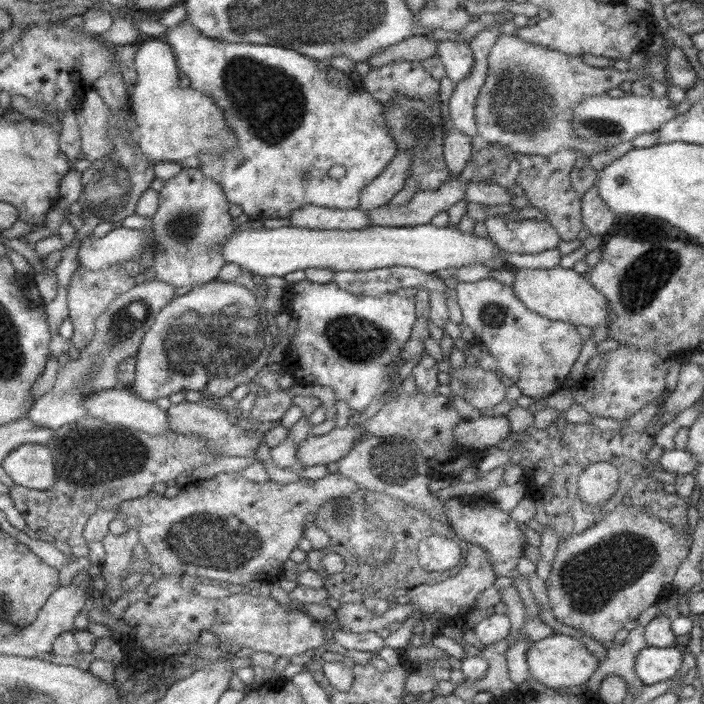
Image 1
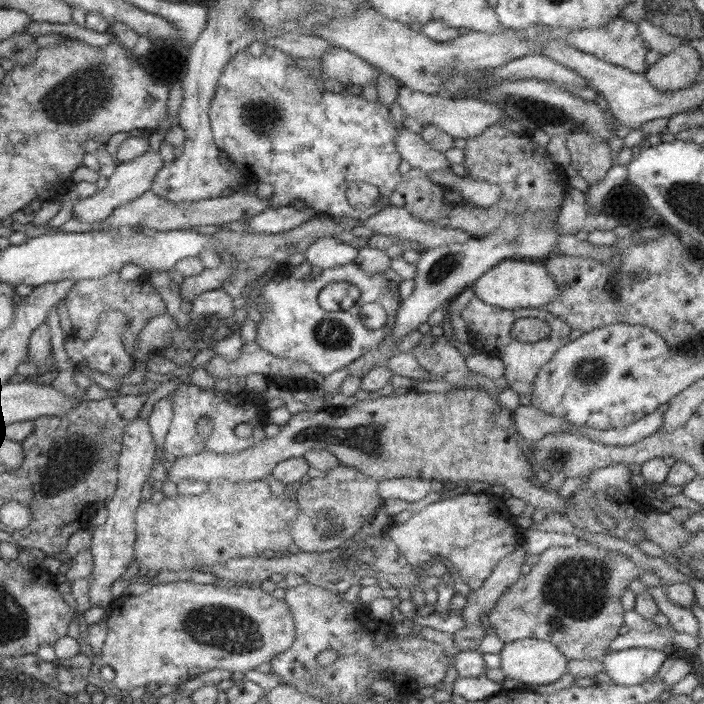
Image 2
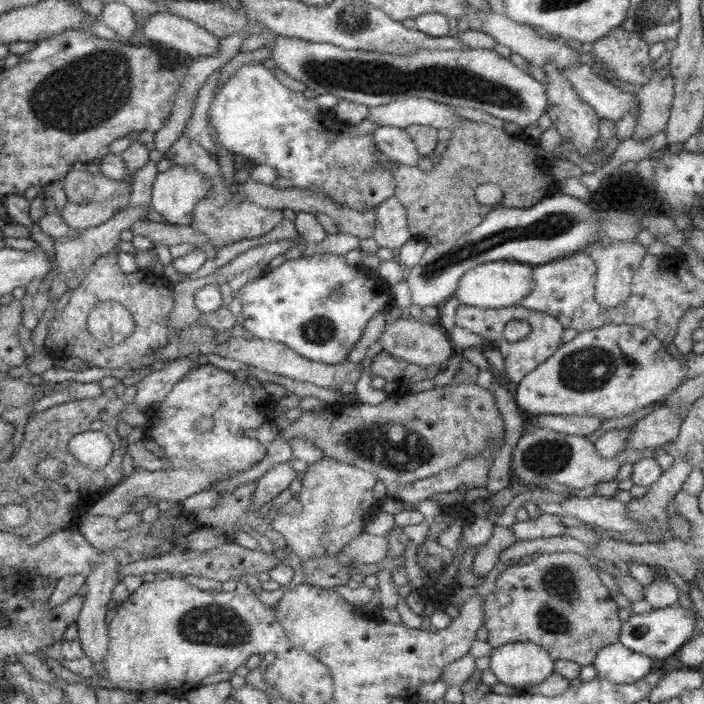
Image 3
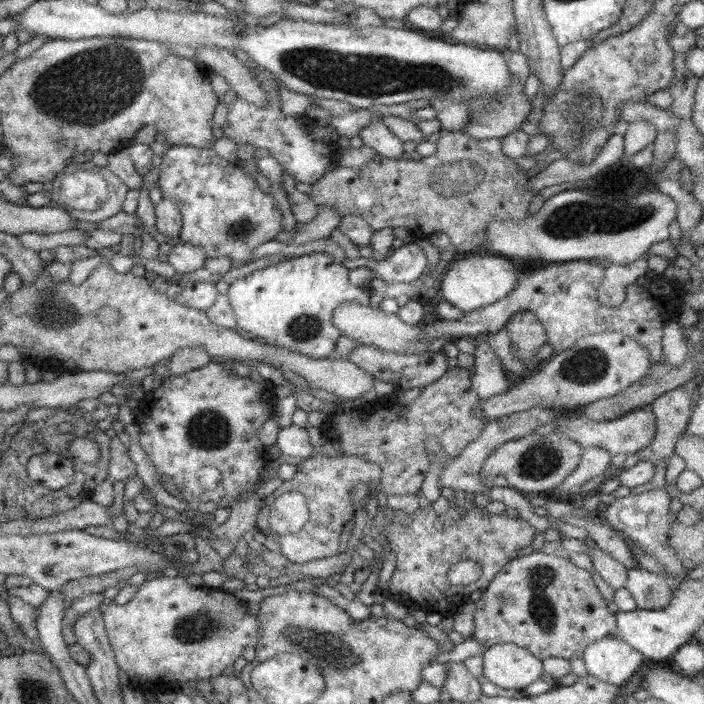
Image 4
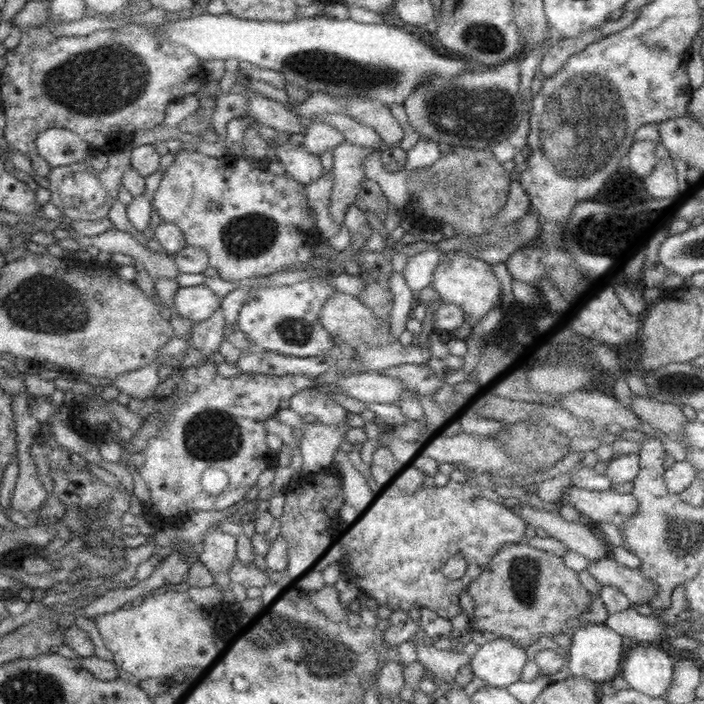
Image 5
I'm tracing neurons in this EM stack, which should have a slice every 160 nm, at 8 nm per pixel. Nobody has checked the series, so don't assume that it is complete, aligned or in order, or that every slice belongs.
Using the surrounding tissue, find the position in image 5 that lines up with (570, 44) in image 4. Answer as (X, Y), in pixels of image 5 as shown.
(574, 48)

